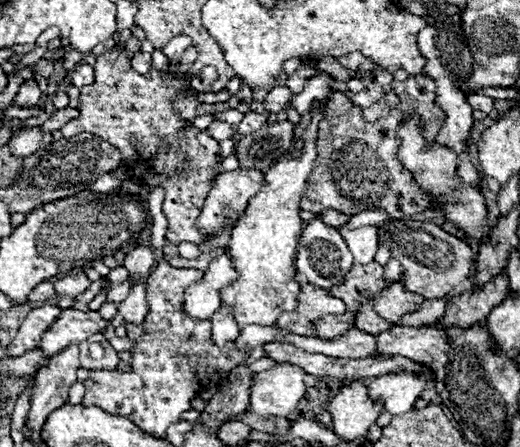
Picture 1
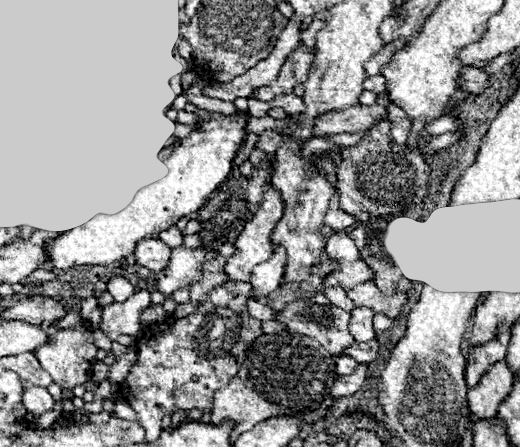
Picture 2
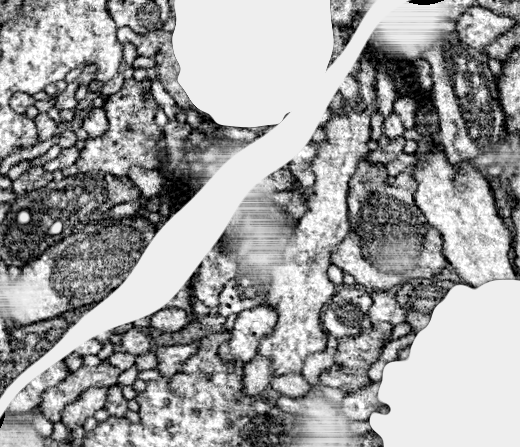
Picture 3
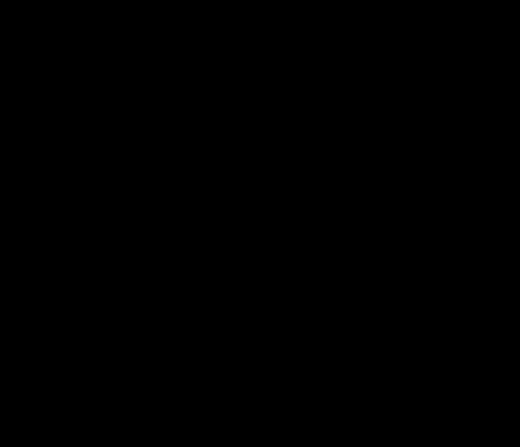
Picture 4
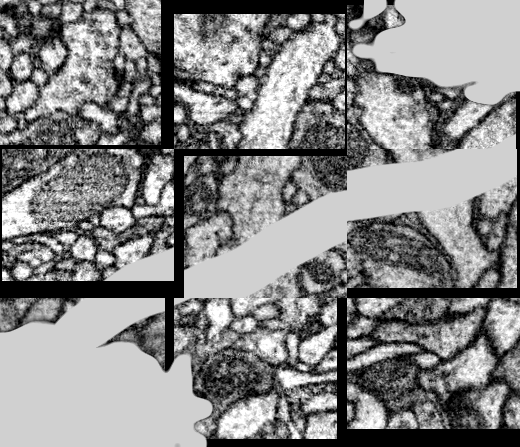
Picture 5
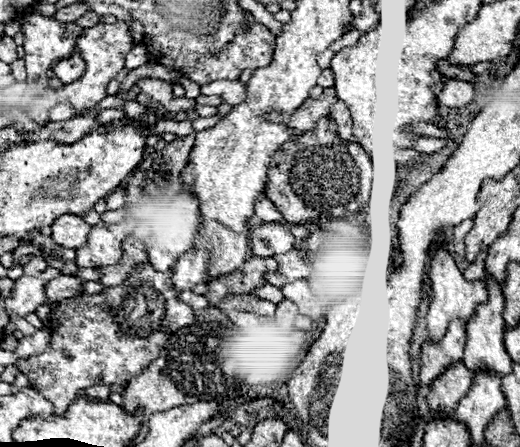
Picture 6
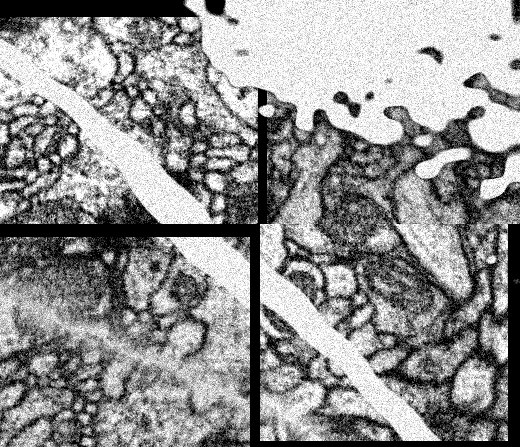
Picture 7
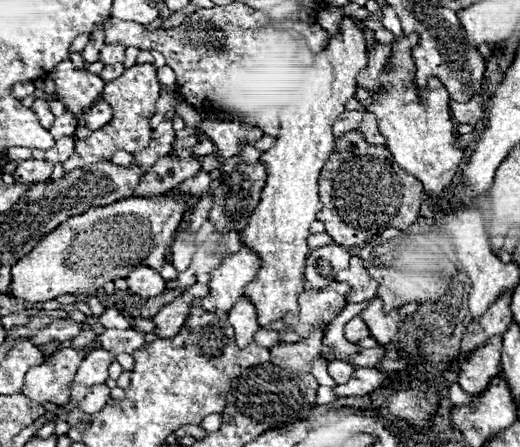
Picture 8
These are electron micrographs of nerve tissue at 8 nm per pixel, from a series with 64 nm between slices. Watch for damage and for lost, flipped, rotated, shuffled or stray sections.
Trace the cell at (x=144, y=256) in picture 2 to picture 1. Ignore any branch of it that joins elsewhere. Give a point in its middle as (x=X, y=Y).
(x=141, y=262)

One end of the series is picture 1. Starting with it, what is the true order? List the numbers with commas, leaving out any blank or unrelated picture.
1, 7, 3, 5, 8, 6, 2

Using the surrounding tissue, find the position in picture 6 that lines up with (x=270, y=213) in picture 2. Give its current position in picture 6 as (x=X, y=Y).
(x=185, y=198)

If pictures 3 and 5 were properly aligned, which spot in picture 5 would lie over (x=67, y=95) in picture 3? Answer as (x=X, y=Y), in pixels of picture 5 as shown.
(x=19, y=18)

